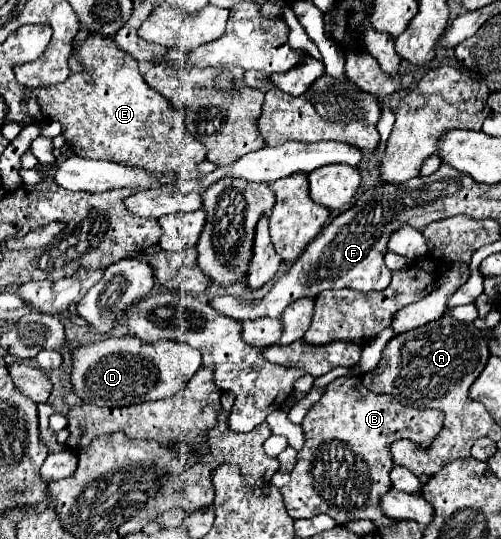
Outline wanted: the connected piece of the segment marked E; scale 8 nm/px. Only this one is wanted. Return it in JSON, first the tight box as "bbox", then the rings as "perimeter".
{"bbox":[31,29,205,183],"perimeter":[[[85,29],[75,35],[73,49],[75,53],[79,53],[83,69],[79,73],[71,73],[59,85],[47,85],[47,89],[31,89],[31,93],[35,93],[43,119],[61,123],[63,137],[75,151],[75,155],[83,159],[107,159],[123,165],[137,165],[147,171],[159,171],[163,173],[163,181],[167,183],[173,177],[201,177],[197,165],[205,159],[205,147],[185,131],[183,115],[145,83],[137,61],[129,57],[129,53],[123,53],[123,49],[115,45],[113,37],[99,37],[99,33],[87,33]]]}

